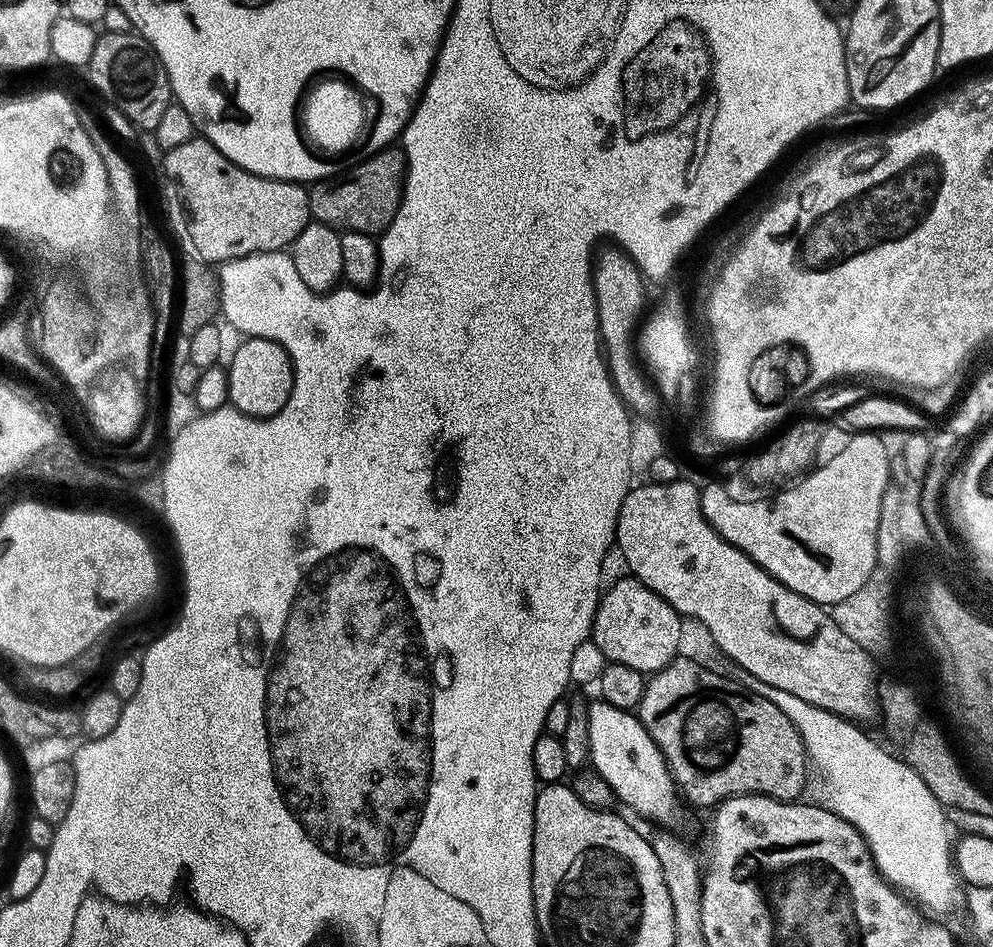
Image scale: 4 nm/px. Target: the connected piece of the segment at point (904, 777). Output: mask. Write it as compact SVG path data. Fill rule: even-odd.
M813 704L801 705L800 711L802 716L798 716L795 721L800 729L804 751L811 767L813 764L817 774L824 779L820 784L820 792L824 795L823 807L829 808L860 831L877 870L893 888L907 894L925 913L933 917L940 918L943 912L950 911L952 886L957 884L958 876L954 871L950 844L948 848L948 824L944 821L944 805L936 801L926 782L922 782L922 778L918 778L918 774L914 774L914 770L910 770L910 766L899 755L893 754L887 747L879 748L860 729L863 727L842 716L836 716L833 712L817 710Z

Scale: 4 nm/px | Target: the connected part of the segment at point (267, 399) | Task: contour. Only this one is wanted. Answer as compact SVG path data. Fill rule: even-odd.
M248 338L236 348L232 365L227 365L228 399L244 418L263 418L278 414L292 393L292 360L288 352L273 340Z

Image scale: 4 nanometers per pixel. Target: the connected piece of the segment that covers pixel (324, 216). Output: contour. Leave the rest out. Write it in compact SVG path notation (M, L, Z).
M389 146L372 156L365 156L359 164L353 164L339 176L317 180L308 188L311 219L339 233L361 232L373 238L379 237L380 233L388 229L400 208L404 174L407 171L408 159L399 147Z

